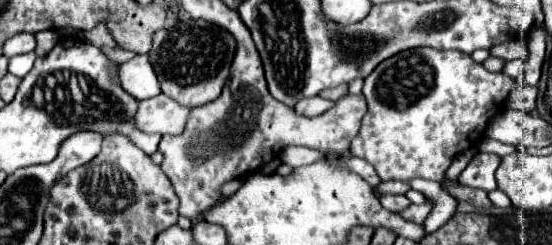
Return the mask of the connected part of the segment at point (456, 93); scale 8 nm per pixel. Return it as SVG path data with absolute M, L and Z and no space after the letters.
M416 47L392 55L384 59L364 81L364 97L368 101L368 111L362 117L360 133L350 143L350 153L374 165L382 181L408 181L414 177L422 177L440 183L452 159L460 151L474 145L474 141L482 141L488 121L500 111L500 107L504 107L508 95L514 91L516 85L516 79L504 75L502 71L486 71L482 63L476 63L470 55L460 51Z

